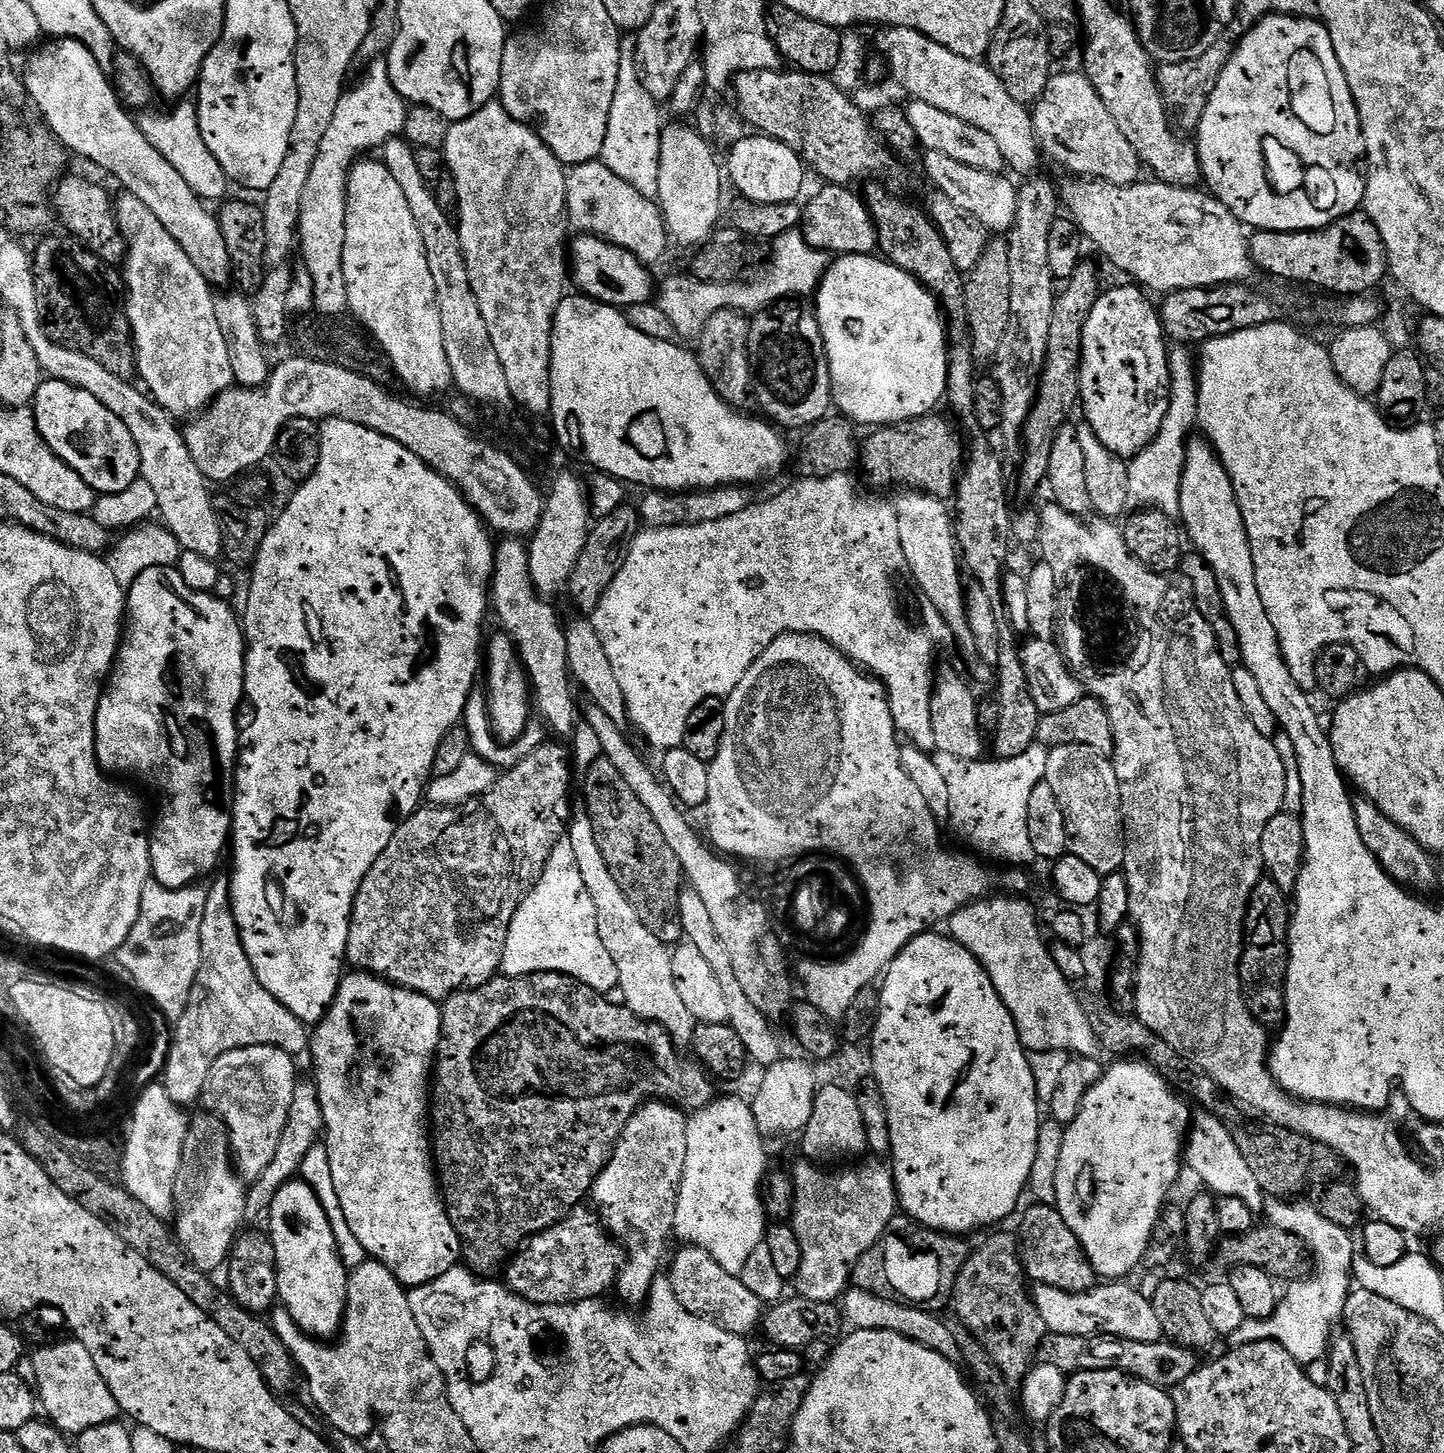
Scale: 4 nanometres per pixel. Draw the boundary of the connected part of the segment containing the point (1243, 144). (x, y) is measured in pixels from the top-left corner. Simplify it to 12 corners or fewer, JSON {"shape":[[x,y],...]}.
{"shape":[[1329,25],[1236,48],[1216,156],[1247,223],[1313,232],[1368,192]]}

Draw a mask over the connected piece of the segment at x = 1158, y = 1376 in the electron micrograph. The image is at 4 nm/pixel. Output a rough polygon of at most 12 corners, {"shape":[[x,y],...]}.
{"shape":[[1053,1335],[1067,1374],[1114,1370],[1165,1390],[1198,1367],[1191,1347]]}

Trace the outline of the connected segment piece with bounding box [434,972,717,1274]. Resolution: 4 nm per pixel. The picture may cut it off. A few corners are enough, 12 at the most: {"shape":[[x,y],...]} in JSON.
{"shape":[[558,972],[442,1008],[434,1160],[466,1264],[561,1224],[643,1104],[717,1095]]}

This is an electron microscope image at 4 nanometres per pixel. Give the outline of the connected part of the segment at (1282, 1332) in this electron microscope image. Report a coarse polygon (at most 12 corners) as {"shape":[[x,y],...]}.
{"shape":[[1269,1199],[1275,1227],[1312,1248],[1288,1310],[1232,1336],[1273,1340],[1302,1366],[1325,1356],[1352,1292],[1349,1229],[1304,1202]]}

